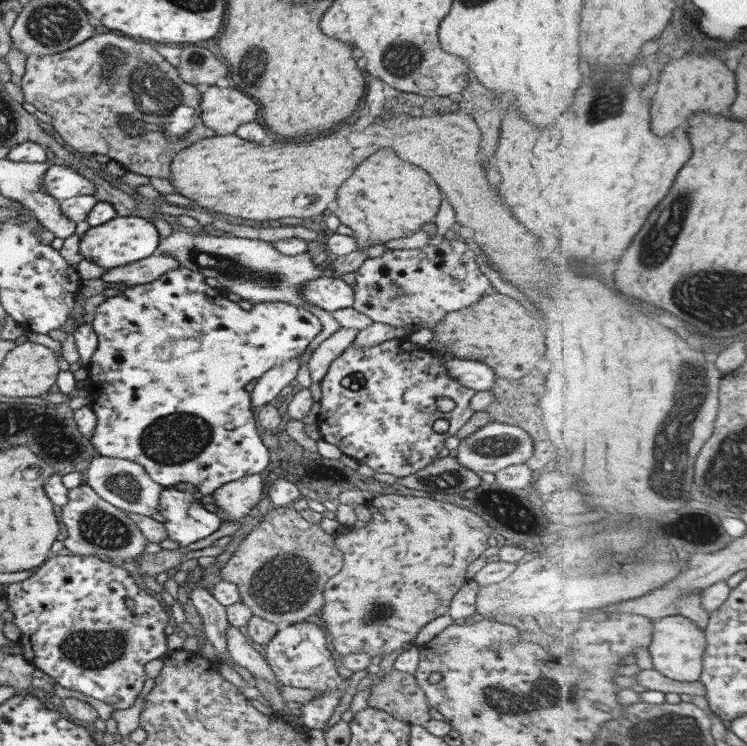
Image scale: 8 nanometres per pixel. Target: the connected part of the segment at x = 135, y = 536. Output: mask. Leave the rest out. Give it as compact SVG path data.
M88 485L70 488L68 502L60 510L68 538L64 540L64 553L79 556L96 556L103 561L129 560L145 553L148 540L134 520L113 504L106 502Z

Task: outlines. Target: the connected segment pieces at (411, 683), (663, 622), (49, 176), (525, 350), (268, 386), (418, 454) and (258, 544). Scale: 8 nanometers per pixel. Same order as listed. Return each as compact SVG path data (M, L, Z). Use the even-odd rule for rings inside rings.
M394 671L388 673L383 679L380 679L375 687L371 688L369 706L383 710L391 714L394 718L399 719L409 725L423 726L427 723L430 717L430 707L427 702L425 692L418 684L414 674L404 671Z
M676 615L662 618L656 622L656 634L649 647L653 657L654 668L663 675L682 682L696 682L702 680L705 669L704 655L707 654L709 640L707 631L686 616Z
M52 164L41 178L43 189L60 202L70 197L93 195L95 184L68 166Z
M500 293L481 296L475 304L446 314L432 332L431 340L449 348L453 356L486 364L500 378L521 379L534 369L544 369L540 360L546 346L540 324L520 302Z
M300 357L293 358L288 362L276 365L275 368L267 370L254 386L250 387L251 406L260 408L268 405L280 394L284 386L288 386L296 378L300 368Z
M401 337L400 339L392 339L387 340L386 342L381 342L376 346L350 346L340 354L336 360L331 362L330 368L326 371L324 378L322 378L320 382L322 398L319 401L320 410L317 415L317 428L319 433L321 434L321 439L326 440L326 442L330 442L330 444L334 444L334 446L338 446L338 448L343 452L343 454L347 454L350 458L355 458L359 464L366 464L366 466L370 466L375 472L382 472L382 474L392 474L392 476L403 477L410 476L410 474L414 474L417 470L422 470L425 466L428 466L431 462L434 462L438 458L442 458L443 455L446 454L446 449L444 444L446 444L446 438L450 438L450 436L456 436L456 433L474 414L474 411L470 408L469 402L470 398L474 396L476 390L472 388L466 388L462 386L459 382L456 382L453 378L450 378L447 375L447 368L443 366L443 362L439 360L439 358L435 358L433 356L433 349L426 348L426 345L415 344L410 341L407 337ZM354 372L358 372L358 374L362 374L362 378L366 380L366 384L360 388L360 390L350 390L350 388L346 388L346 386L342 386L342 378L344 376L349 376L349 374L354 374ZM442 396L446 396L446 398L451 398L455 402L455 409L453 411L441 412L436 407L436 400L438 398L442 398ZM438 418L444 418L444 420L448 420L450 424L450 429L446 432L435 432L432 429L432 425Z
M284 507L275 508L238 546L238 550L224 568L220 569L223 581L238 587L241 601L250 608L254 616L281 625L298 623L319 612L324 604L324 586L332 576L342 570L344 554L336 549L333 537L317 524L302 518L299 512Z

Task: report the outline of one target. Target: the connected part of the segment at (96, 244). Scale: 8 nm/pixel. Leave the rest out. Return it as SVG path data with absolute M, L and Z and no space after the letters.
M118 215L104 224L90 227L80 241L80 252L83 258L96 262L104 269L124 266L156 254L160 239L158 233L149 219Z

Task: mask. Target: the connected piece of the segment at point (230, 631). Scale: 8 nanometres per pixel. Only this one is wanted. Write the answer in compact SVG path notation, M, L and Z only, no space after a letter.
M228 625L226 640L228 640L228 653L234 663L249 670L254 678L260 677L268 679L274 684L278 683L269 662L264 660L264 656L255 650L252 644L248 644L248 638L242 634L237 626Z

